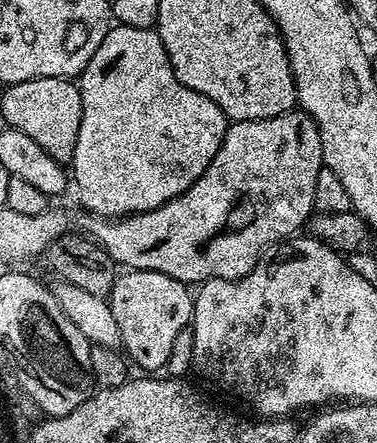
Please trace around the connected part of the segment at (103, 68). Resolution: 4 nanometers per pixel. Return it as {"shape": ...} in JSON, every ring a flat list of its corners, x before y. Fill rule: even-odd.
{"shape":[[122,24,110,27,103,42,99,42,99,50,95,50,91,62,87,62,87,66,82,70,79,87,83,102,83,118,79,122,79,142,75,142,75,154,71,161,71,180,72,183,73,180,77,183,77,196,81,199,80,207,84,211,94,212,96,216,124,218,134,216,137,212,155,210,159,206,171,202,171,198,183,194,183,190,190,188,199,178,199,174,203,174,203,170,207,170,211,158,215,158,225,137,227,121,223,110,219,110,219,106,215,106,215,102,211,102,211,98,203,98,203,94,183,86,183,82,179,82,179,78,175,78,175,70,167,58,167,50,157,31,152,28,135,30,135,26,123,26]]}

